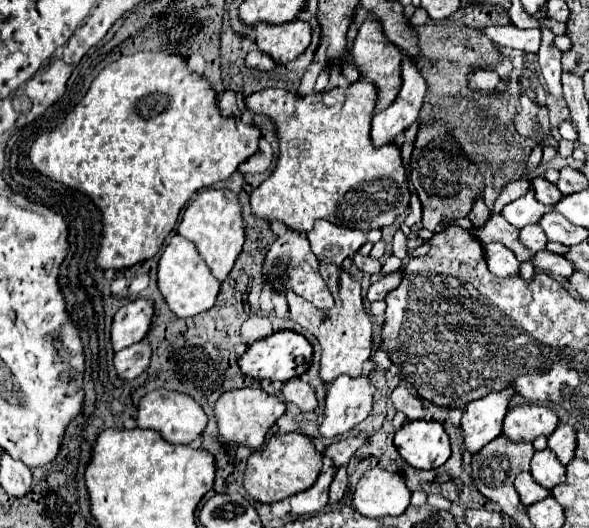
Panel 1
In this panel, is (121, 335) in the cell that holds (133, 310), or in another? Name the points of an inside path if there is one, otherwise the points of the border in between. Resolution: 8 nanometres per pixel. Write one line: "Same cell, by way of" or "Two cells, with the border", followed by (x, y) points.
Same cell, by way of (131, 323)

